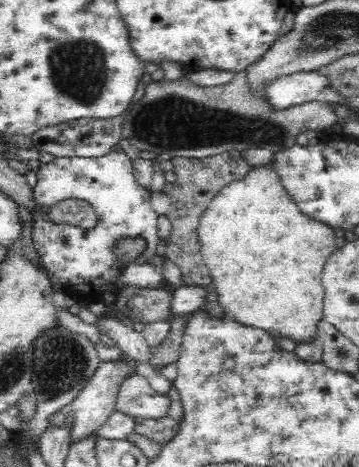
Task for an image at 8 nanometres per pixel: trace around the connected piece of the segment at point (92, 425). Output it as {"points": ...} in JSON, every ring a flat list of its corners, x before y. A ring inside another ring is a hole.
{"points":[[126,361,106,363,95,371,93,378,85,384,84,389,73,399,72,403,65,405,56,415,47,419,47,430,58,428,63,424,69,426,69,438,71,445,80,439,98,433,98,429,103,427,107,418,116,411,116,398,119,390,119,383,123,382,130,374,135,372,132,365]]}

